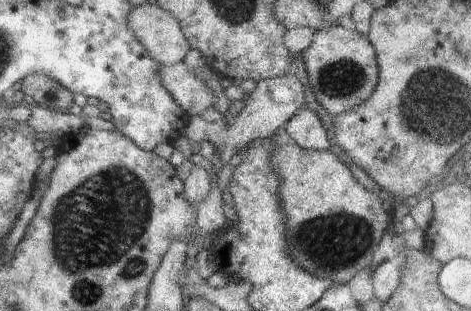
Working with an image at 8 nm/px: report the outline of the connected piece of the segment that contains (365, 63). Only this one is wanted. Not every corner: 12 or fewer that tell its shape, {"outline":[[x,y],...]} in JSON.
{"outline":[[355,29],[316,30],[302,56],[333,117],[377,85],[375,48]]}

